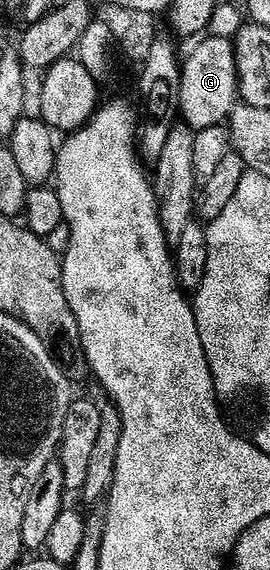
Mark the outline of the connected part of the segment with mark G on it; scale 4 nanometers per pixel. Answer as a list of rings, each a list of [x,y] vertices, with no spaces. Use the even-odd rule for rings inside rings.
[[[210,36],[192,56],[182,62],[182,66],[178,116],[196,131],[224,124],[239,97],[239,76],[232,39]]]

